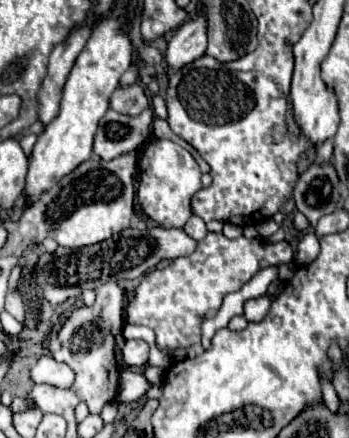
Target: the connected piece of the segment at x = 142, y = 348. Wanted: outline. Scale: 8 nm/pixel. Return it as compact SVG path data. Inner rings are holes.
M126 340L122 358L128 366L144 366L148 362L148 344L144 340Z

